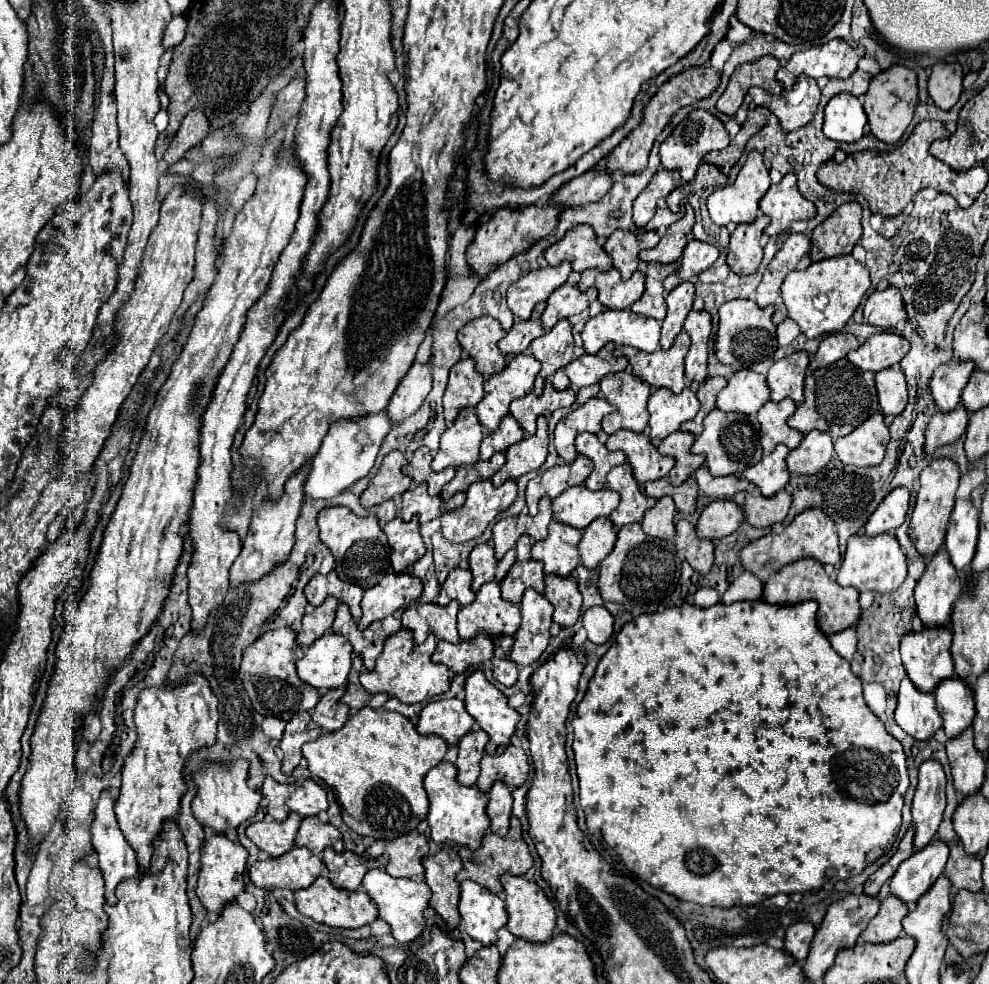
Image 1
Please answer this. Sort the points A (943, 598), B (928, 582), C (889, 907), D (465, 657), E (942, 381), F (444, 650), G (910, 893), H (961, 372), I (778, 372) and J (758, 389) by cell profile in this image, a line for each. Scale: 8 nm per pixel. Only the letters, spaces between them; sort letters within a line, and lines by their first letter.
A B
C
D F
E H
G
I
J

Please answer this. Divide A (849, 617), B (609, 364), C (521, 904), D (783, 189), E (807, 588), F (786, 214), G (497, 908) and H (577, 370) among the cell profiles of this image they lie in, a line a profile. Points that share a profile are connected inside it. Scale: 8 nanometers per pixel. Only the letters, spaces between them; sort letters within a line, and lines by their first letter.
A E
B H
C
D F
G

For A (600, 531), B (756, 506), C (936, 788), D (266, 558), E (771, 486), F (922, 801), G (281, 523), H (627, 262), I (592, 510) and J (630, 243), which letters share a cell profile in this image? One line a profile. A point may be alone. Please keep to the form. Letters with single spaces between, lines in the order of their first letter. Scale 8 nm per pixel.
A
B
C F
D G
E
H J
I

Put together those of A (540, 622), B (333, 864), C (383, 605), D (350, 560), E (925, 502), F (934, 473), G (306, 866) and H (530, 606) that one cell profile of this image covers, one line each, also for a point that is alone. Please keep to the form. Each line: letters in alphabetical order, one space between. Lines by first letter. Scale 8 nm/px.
A H
B
C
D
E F
G

